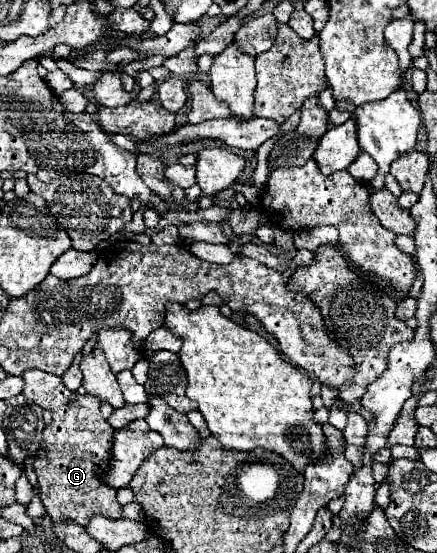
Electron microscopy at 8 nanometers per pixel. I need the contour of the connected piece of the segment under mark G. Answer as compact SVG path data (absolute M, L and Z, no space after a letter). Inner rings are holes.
M38 369L24 371L24 395L34 399L42 409L52 411L52 423L44 429L42 445L46 455L36 457L34 469L38 473L40 497L52 521L76 521L86 525L94 515L108 519L122 517L122 505L116 501L116 491L100 481L100 473L108 469L112 459L114 429L108 427L100 415L100 399L92 395L78 395L60 381L58 375Z

